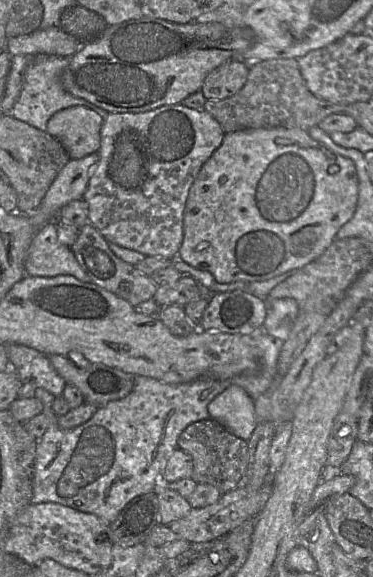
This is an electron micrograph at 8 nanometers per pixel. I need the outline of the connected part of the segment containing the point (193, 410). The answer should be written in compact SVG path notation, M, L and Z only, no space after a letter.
M134 377L134 386L128 396L99 407L87 422L68 430L60 427L59 417L51 411L56 397L43 388L37 388L35 397L44 404L49 426L37 444L31 504L57 503L113 523L131 500L159 490L162 476L164 482L168 459L178 448L181 433L194 422L211 419L209 403L231 385L229 379L221 378L205 379L201 384L195 380L168 384L151 377Z

